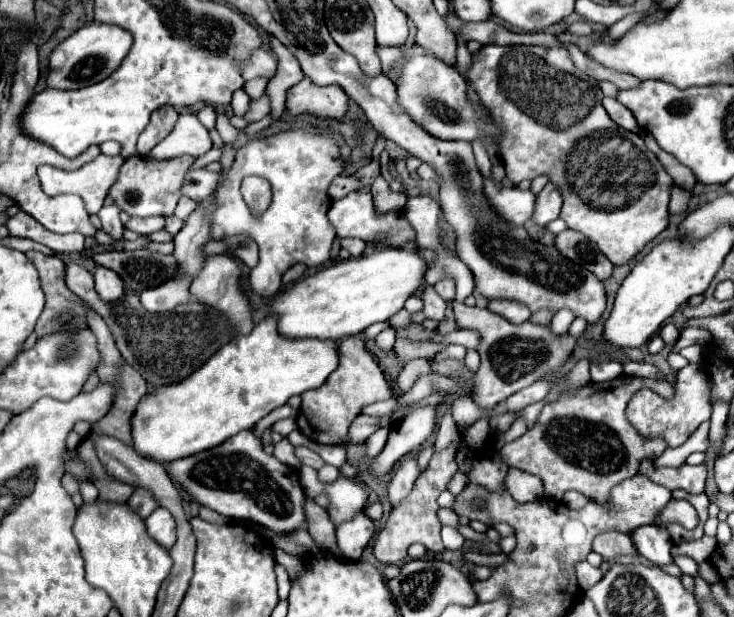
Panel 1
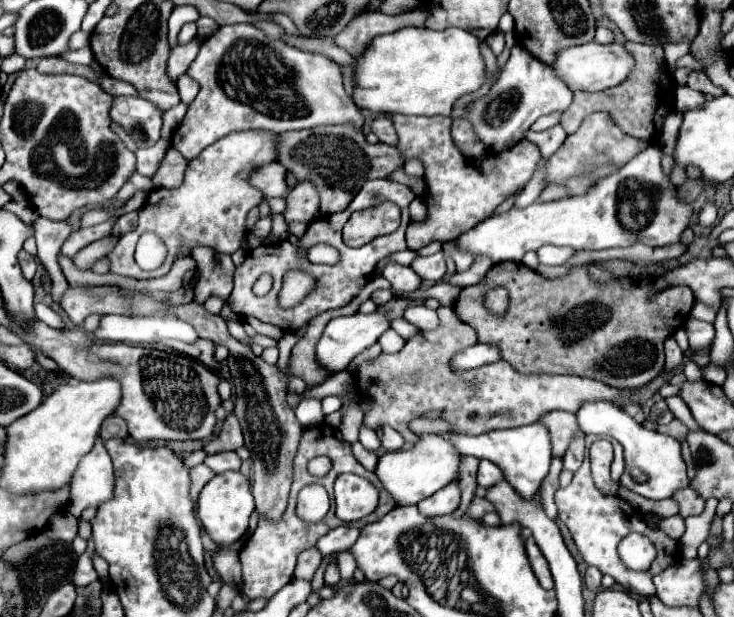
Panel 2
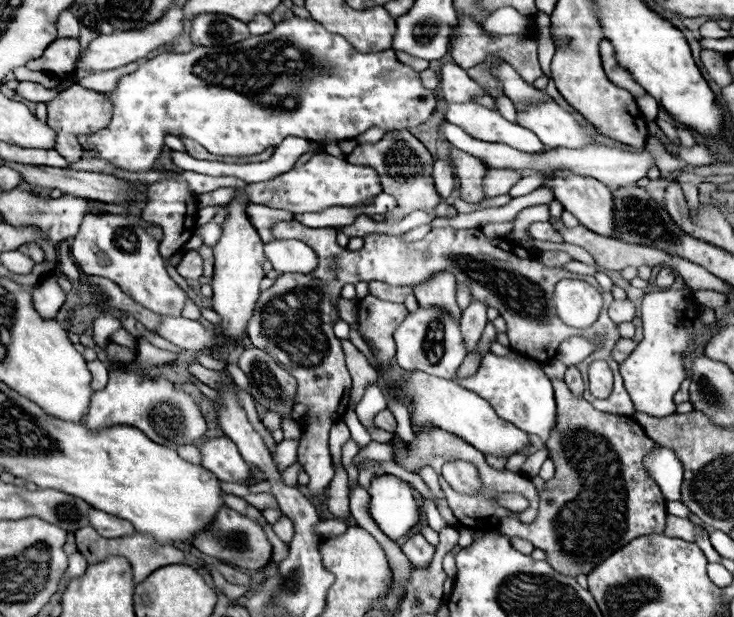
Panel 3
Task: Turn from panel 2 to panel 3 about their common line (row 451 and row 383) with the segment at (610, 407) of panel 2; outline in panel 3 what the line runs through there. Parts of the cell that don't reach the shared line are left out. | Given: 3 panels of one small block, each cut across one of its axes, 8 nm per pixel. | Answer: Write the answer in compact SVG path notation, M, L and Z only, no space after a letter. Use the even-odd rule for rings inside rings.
M662 290L644 294L642 322L644 340L634 348L628 360L620 362L620 374L624 378L624 388L628 390L636 410L654 418L664 418L676 412L676 404L672 398L678 392L682 380L686 378L682 354L688 350L692 336L702 336L708 330L716 332L718 326L704 326L698 320L694 298L688 290Z

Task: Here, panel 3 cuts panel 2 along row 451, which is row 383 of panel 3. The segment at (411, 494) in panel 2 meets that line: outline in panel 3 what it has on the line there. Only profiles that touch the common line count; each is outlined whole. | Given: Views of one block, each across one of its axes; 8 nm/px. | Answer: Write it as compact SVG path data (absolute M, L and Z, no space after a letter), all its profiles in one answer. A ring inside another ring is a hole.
M414 370L410 374L408 384L400 384L398 396L412 402L416 412L416 422L412 422L416 428L444 428L460 438L464 438L468 444L478 448L484 454L494 454L498 458L506 458L512 454L520 454L528 448L530 438L524 430L516 428L512 422L500 418L492 406L480 398L478 394L458 386L454 380L444 380L420 370Z

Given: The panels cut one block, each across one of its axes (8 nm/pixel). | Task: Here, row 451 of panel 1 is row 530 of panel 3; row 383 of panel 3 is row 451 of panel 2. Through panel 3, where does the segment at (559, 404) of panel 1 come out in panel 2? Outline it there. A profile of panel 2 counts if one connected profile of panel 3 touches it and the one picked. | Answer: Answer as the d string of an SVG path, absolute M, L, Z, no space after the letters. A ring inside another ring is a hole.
M554 410L554 412L546 412L544 416L540 416L538 422L544 424L550 432L550 442L552 442L554 456L564 456L574 432L578 430L576 416L572 412Z

